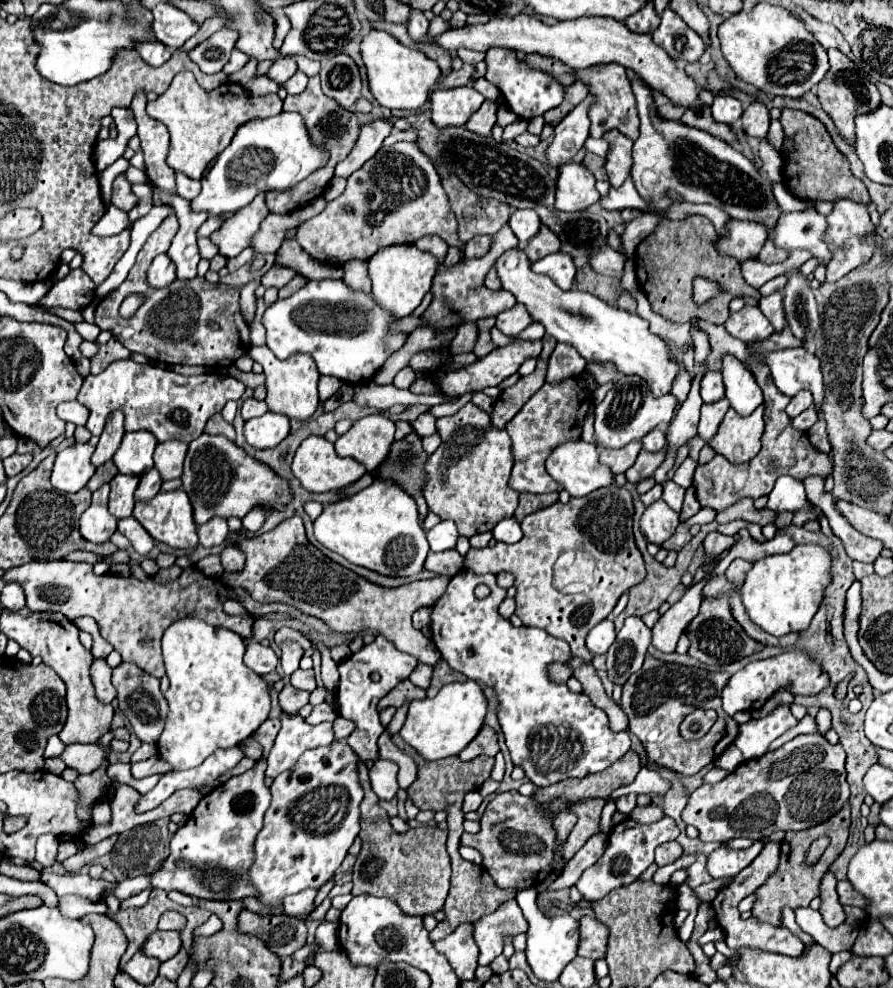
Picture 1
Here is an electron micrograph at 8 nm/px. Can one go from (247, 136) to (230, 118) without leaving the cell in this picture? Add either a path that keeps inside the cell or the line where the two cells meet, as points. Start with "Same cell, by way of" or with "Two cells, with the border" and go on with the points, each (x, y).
Two cells, with the border (215, 160), (229, 146), (231, 140), (233, 140), (238, 129), (243, 124), (249, 123), (251, 120), (272, 118), (280, 114)

